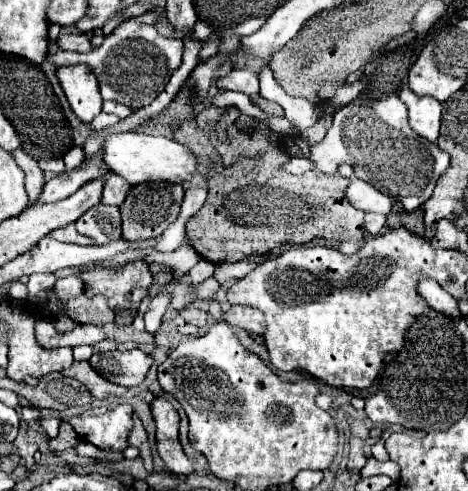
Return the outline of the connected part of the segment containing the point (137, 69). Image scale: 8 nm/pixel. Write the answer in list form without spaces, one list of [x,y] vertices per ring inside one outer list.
[[[128,20],[116,26],[116,30],[104,38],[104,44],[88,54],[58,50],[56,54],[50,52],[48,58],[52,58],[52,62],[58,66],[88,64],[98,78],[104,100],[116,100],[130,106],[132,110],[138,110],[148,106],[166,88],[172,72],[182,64],[182,52],[182,40],[164,38],[156,32],[154,26]]]

